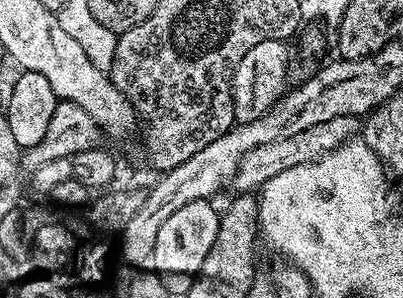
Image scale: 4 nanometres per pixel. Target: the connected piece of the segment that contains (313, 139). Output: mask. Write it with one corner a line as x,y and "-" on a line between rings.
342,115
338,119
330,119
327,123
318,123
315,127
306,127
306,131
298,131
298,135
286,135
274,143
264,143
254,147
242,159
236,176
232,178
230,185
237,194
251,194
259,190
267,181
274,179
274,175
282,175
290,167
302,167
309,165
311,161
318,161
327,153
334,152
339,145
345,145
353,140
358,133
357,118
350,115

